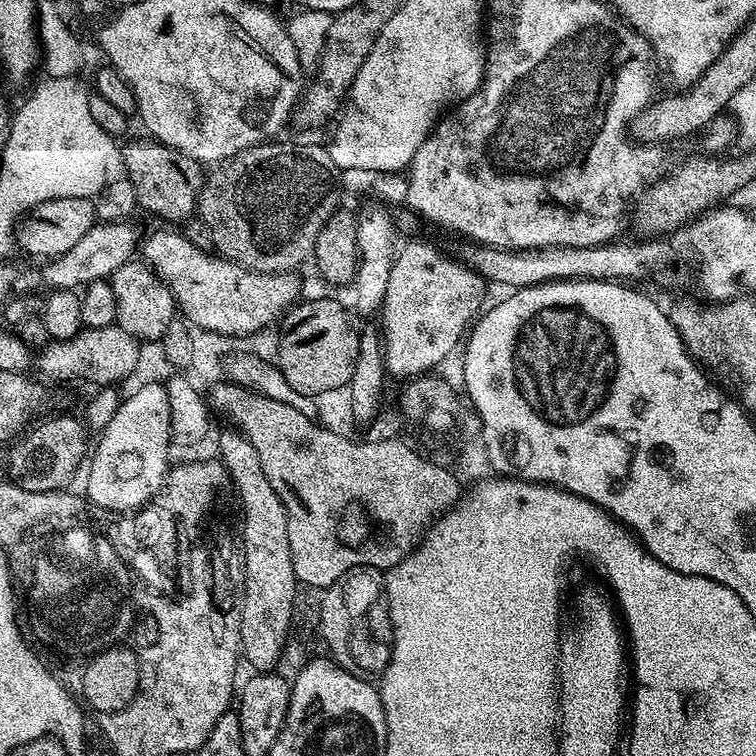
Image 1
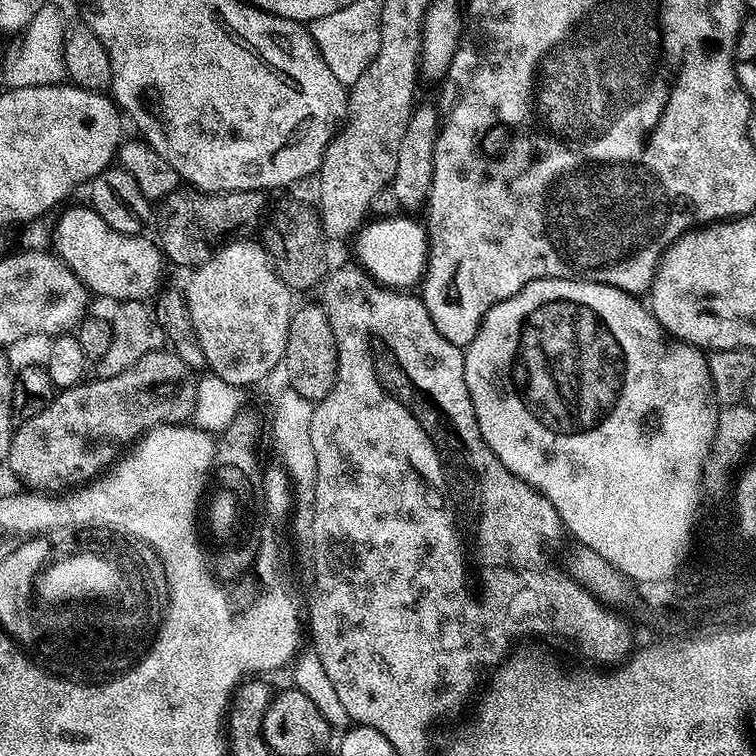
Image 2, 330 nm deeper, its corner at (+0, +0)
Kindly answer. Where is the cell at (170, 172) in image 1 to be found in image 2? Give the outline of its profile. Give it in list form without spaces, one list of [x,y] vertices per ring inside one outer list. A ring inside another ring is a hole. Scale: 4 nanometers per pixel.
[[[172,192],[158,204],[158,247],[167,259],[169,256],[174,263],[187,270],[195,270],[233,238],[247,237],[256,227],[256,231],[261,227],[265,219],[264,207],[268,204],[266,197],[264,192]]]

